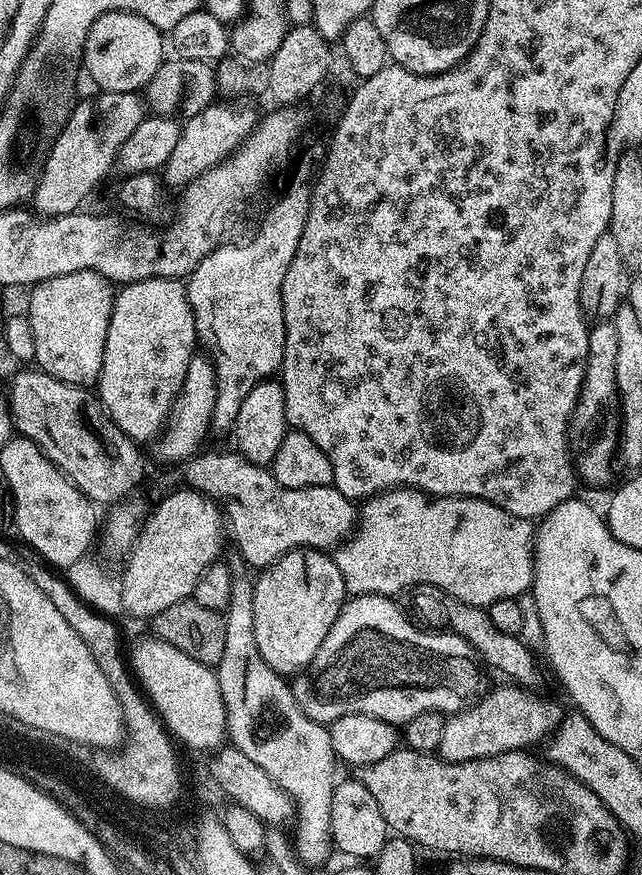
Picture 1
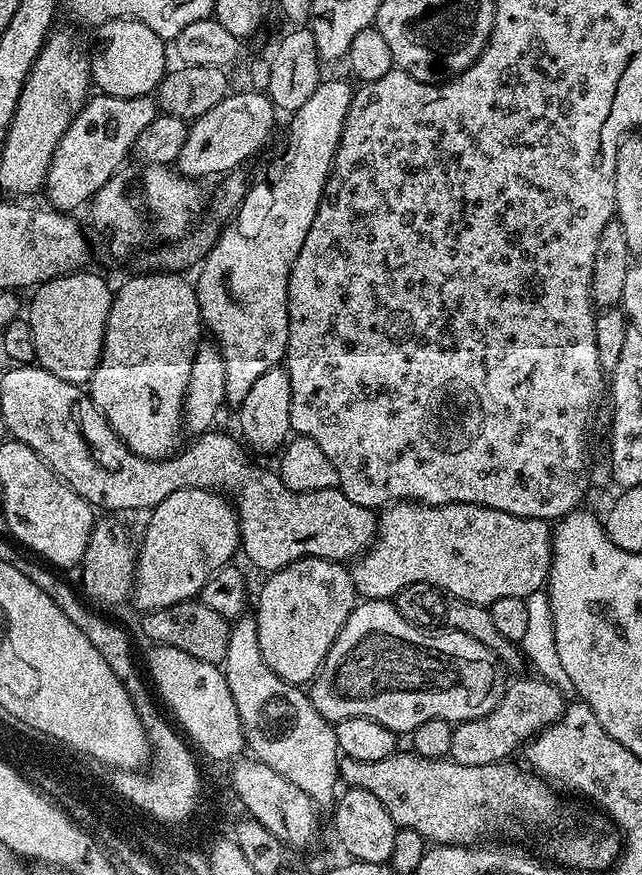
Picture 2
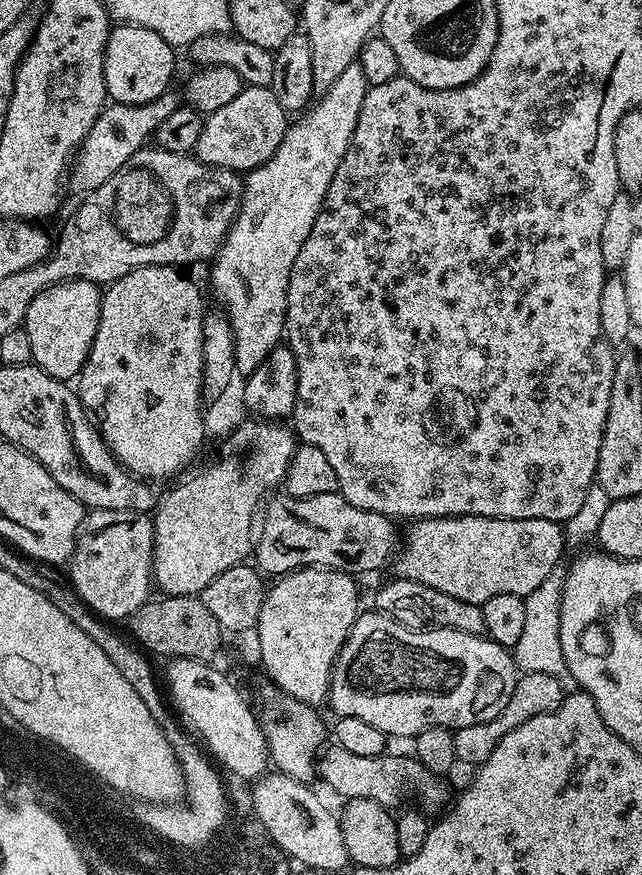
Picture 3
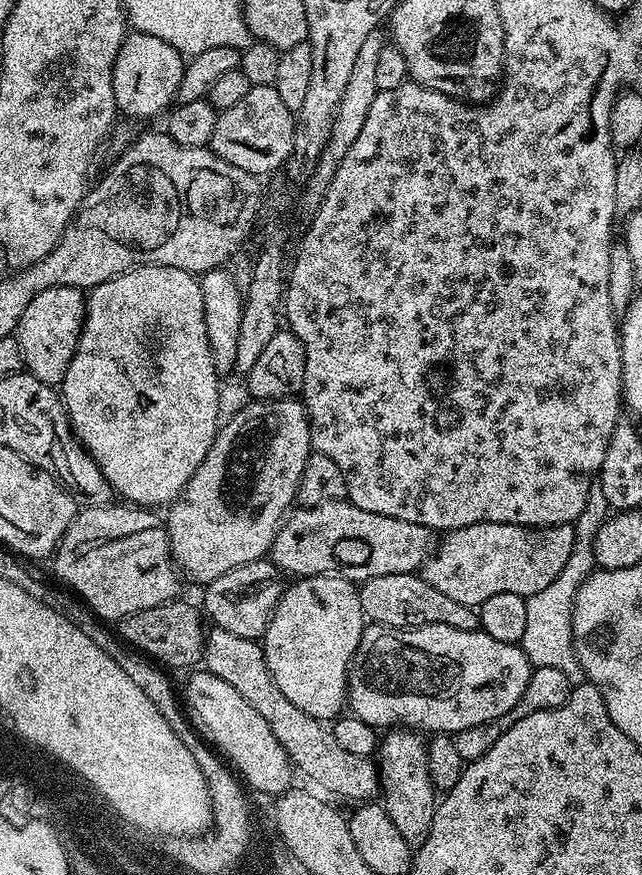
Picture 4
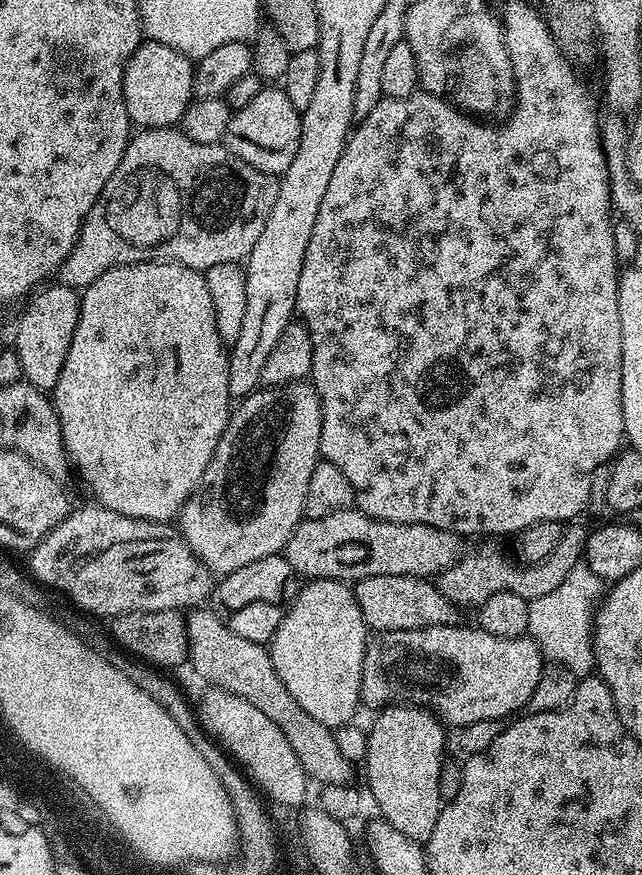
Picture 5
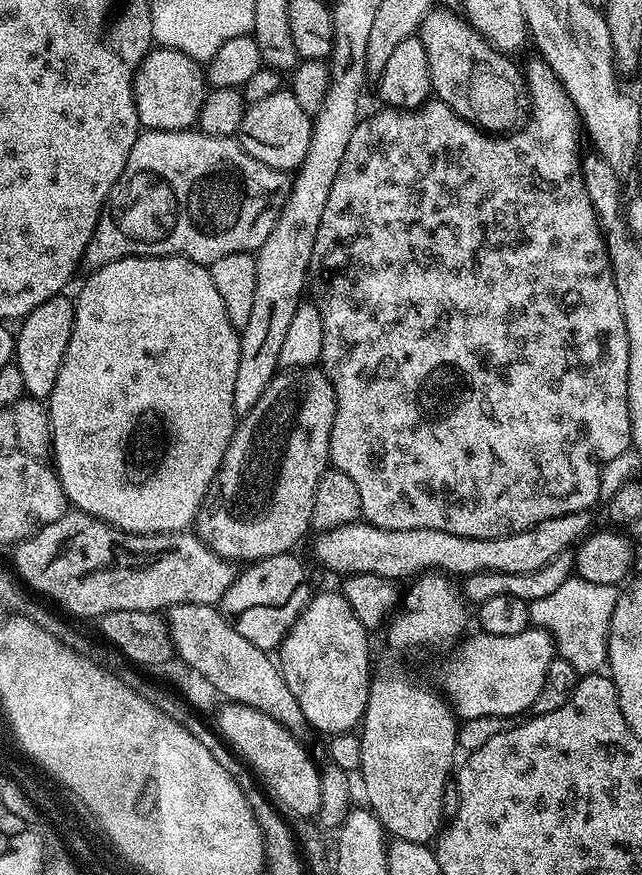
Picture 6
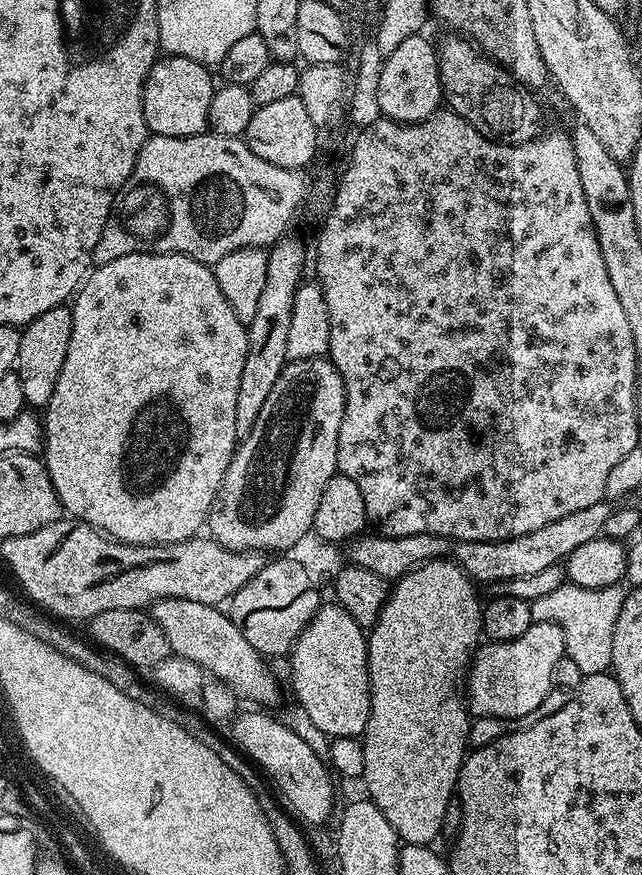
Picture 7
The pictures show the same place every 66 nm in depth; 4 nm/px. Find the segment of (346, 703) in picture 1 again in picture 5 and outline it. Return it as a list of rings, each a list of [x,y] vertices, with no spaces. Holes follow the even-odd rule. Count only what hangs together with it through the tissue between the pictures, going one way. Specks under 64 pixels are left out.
[[[434,626],[416,628],[412,632],[386,632],[377,635],[369,643],[364,655],[363,703],[373,704],[376,710],[380,710],[393,702],[404,701],[436,713],[448,726],[502,720],[519,713],[534,694],[546,667],[540,647],[528,636],[494,638],[494,634],[486,634],[479,626],[464,627]]]

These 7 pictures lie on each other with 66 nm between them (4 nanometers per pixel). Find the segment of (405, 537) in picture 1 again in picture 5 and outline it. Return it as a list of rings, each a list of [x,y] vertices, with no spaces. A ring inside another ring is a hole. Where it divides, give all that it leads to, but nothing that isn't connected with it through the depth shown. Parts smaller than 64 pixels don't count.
[[[580,522],[569,523],[562,538],[558,538],[558,546],[554,546],[550,558],[546,558],[542,564],[525,566],[511,559],[508,561],[496,548],[469,551],[453,568],[440,573],[438,587],[442,590],[442,594],[446,594],[446,598],[450,598],[450,602],[459,604],[464,610],[479,609],[480,604],[486,602],[486,598],[503,592],[519,594],[529,601],[542,598],[542,594],[550,594],[550,590],[555,590],[566,579],[566,574],[570,574],[570,570],[574,570],[574,566],[584,560],[584,547],[588,541],[588,534],[589,529],[583,528]]]

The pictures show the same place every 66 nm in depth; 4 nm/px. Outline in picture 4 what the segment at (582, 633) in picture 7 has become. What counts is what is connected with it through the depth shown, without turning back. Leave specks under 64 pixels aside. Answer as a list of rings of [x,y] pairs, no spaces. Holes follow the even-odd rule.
[[[593,486],[586,498],[586,506],[582,506],[582,514],[574,521],[576,526],[576,541],[574,550],[570,550],[570,559],[566,566],[562,566],[558,578],[546,586],[546,590],[538,590],[538,594],[526,599],[526,630],[522,634],[519,645],[526,654],[526,658],[533,668],[551,666],[566,674],[566,678],[575,686],[585,683],[586,677],[582,666],[578,662],[578,654],[572,637],[572,611],[580,584],[597,567],[596,559],[592,553],[592,543],[598,530],[610,515],[610,509],[602,490]]]

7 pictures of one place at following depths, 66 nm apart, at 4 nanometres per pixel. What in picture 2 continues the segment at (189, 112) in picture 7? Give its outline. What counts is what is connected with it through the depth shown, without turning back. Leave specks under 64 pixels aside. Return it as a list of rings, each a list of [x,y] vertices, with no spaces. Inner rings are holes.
[[[108,20],[99,25],[97,32],[100,33],[96,36],[96,45],[90,48],[93,85],[106,96],[152,96],[164,81],[165,71],[169,67],[164,57],[165,41],[154,34],[150,26],[137,20]]]

